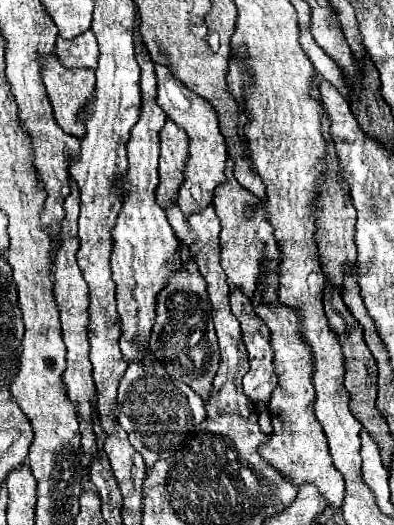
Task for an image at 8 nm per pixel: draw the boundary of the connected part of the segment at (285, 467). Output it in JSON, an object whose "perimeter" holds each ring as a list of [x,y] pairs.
{"perimeter":[[[258,297],[254,299],[254,311],[270,329],[270,345],[274,349],[274,367],[278,377],[278,387],[272,393],[268,411],[272,419],[282,421],[282,427],[274,427],[274,433],[268,435],[268,443],[260,447],[260,455],[286,477],[290,477],[294,485],[314,483],[326,497],[330,507],[340,509],[344,499],[344,479],[332,465],[326,435],[314,415],[312,351],[310,347],[306,347],[298,331],[300,317],[296,315],[296,311],[290,311],[284,305],[262,305]]]}

